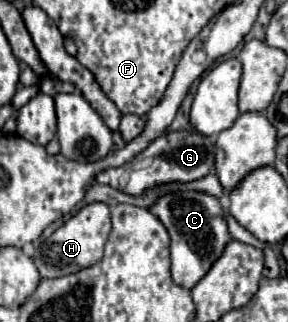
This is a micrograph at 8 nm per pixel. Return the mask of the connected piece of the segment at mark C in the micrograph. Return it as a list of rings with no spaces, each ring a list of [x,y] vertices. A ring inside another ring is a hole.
[[[175,191],[163,195],[157,205],[151,207],[161,223],[171,235],[171,277],[173,283],[185,289],[193,289],[213,267],[213,263],[223,255],[225,245],[231,241],[227,231],[223,209],[219,201],[211,195],[197,191]]]

